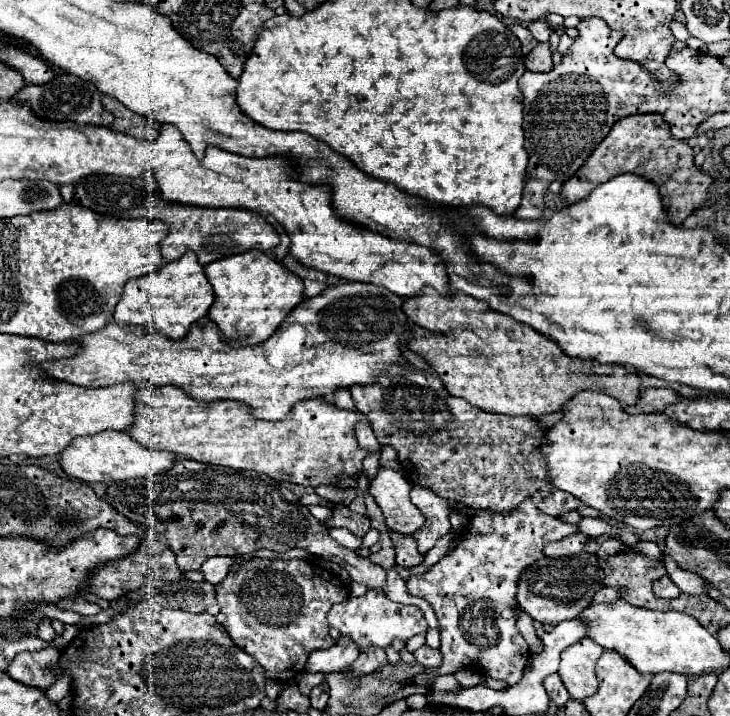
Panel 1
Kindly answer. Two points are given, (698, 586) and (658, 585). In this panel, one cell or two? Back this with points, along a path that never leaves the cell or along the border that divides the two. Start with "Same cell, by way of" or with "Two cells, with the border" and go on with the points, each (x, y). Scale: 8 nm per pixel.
Two cells, with the border (667, 575), (671, 578), (671, 580), (673, 580), (674, 584), (678, 586), (682, 593)

